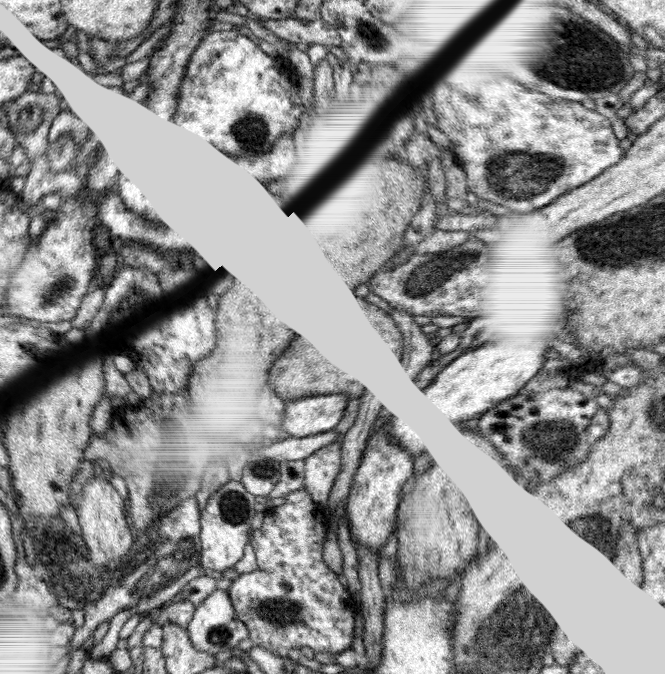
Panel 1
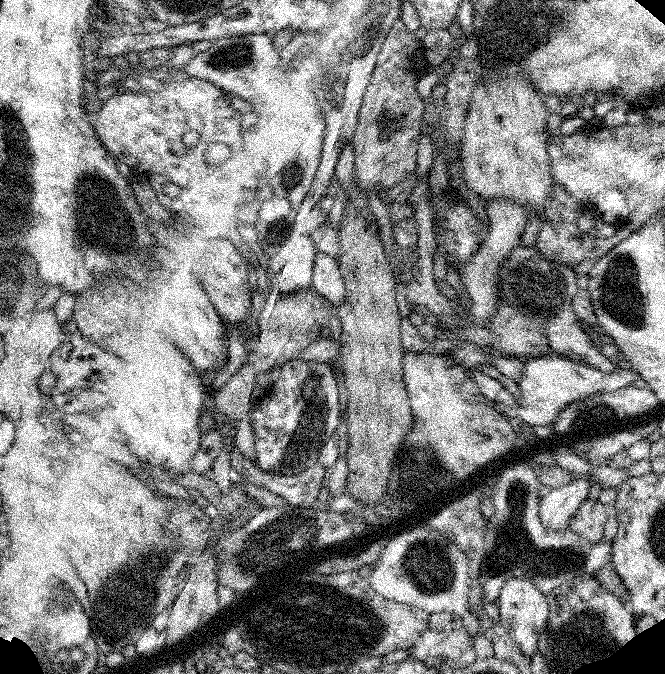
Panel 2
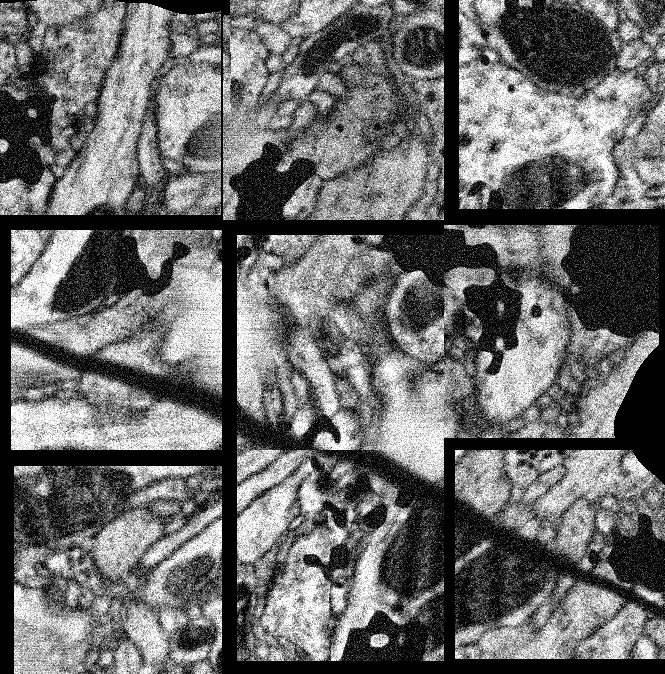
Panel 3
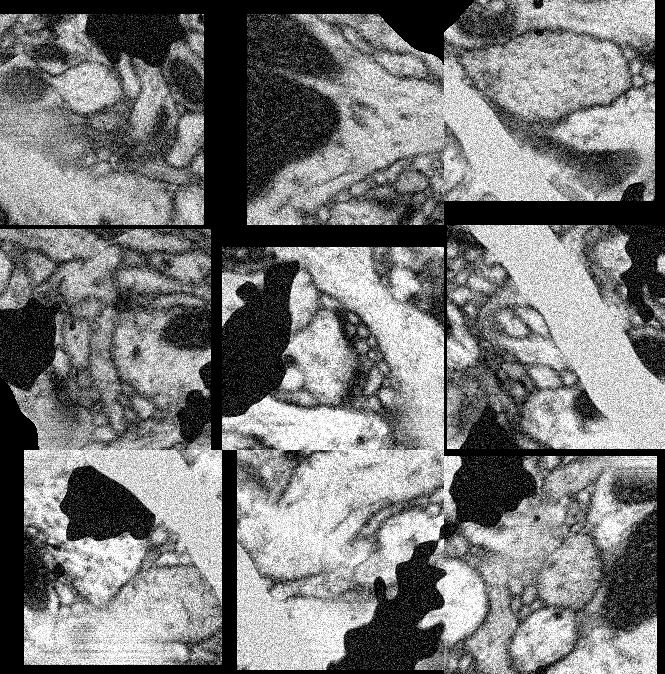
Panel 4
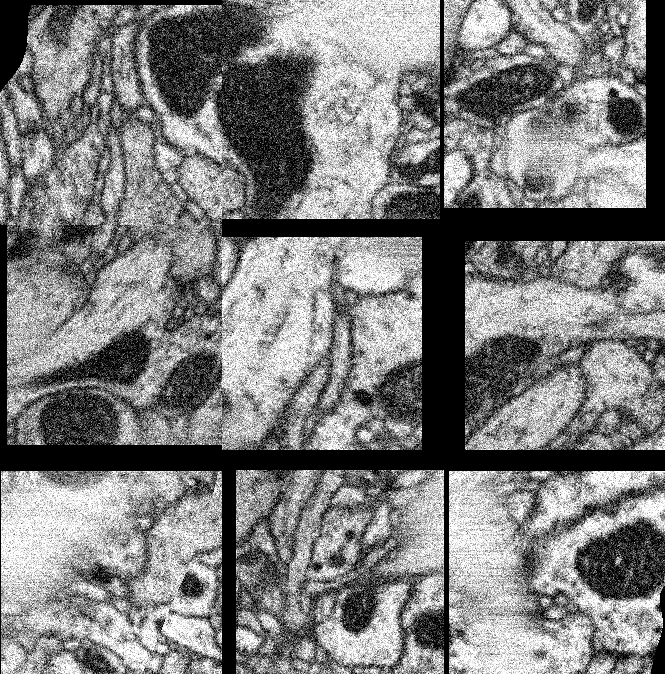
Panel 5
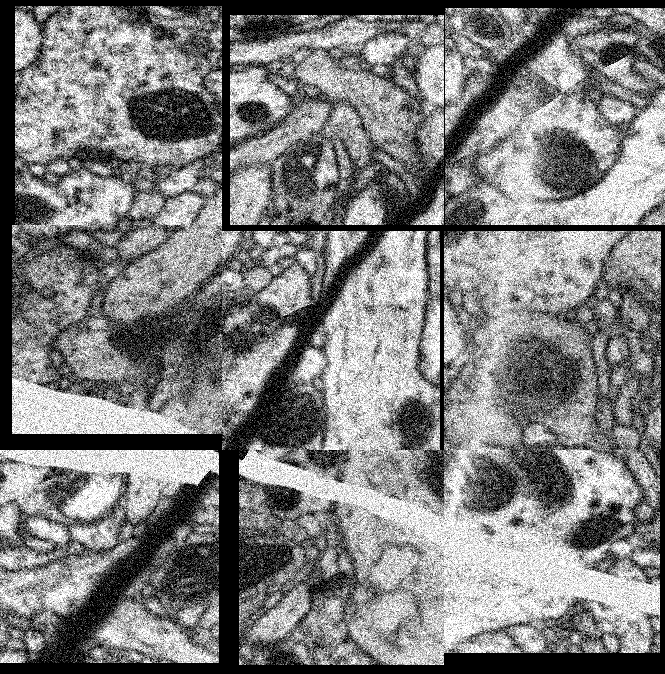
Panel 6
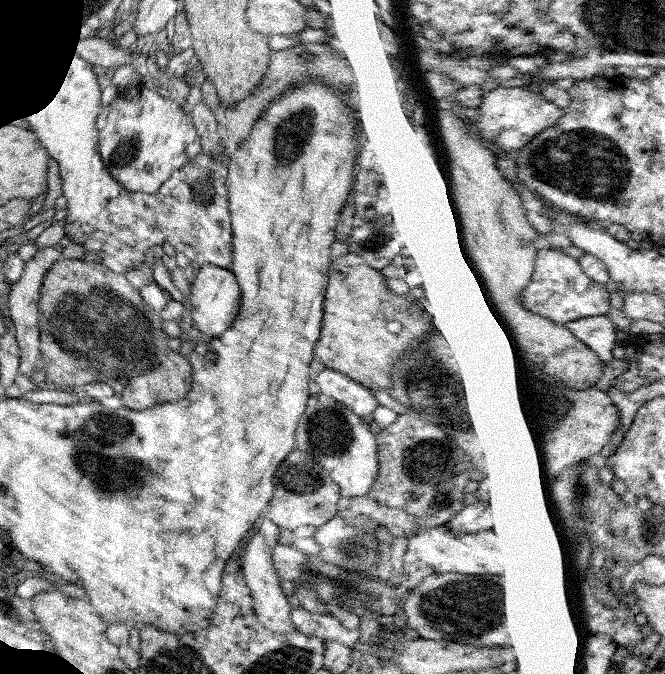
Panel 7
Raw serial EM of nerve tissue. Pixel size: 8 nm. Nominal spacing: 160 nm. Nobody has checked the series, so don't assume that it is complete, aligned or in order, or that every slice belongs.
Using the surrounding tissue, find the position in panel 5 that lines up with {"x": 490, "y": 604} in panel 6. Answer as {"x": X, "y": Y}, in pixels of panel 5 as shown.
{"x": 246, "y": 19}

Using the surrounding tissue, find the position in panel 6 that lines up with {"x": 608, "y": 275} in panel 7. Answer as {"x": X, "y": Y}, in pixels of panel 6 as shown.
{"x": 127, "y": 208}

